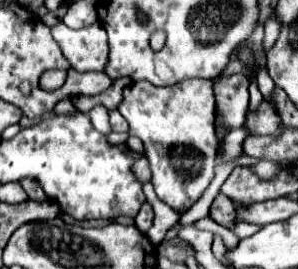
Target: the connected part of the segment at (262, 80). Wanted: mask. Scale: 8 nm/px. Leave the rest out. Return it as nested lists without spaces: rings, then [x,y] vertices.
[[[263,65],[257,67],[257,81],[259,81],[259,91],[263,93],[263,97],[265,97],[267,101],[273,103],[273,99],[271,99],[271,91],[275,89],[275,83],[273,83],[273,79],[267,75],[267,69],[265,69]]]

